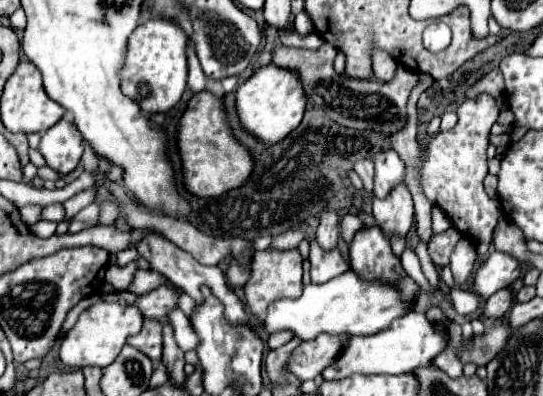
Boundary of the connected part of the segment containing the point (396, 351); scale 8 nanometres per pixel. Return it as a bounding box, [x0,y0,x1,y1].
[322,312,450,380]

